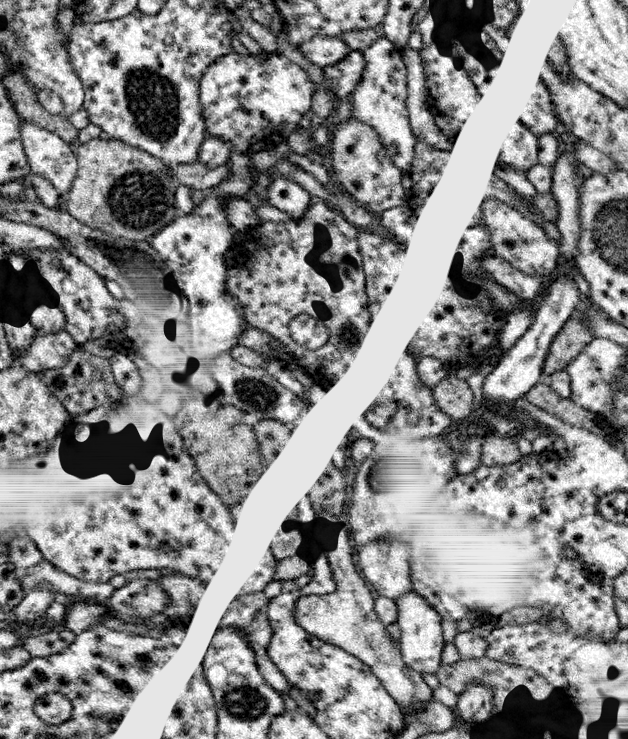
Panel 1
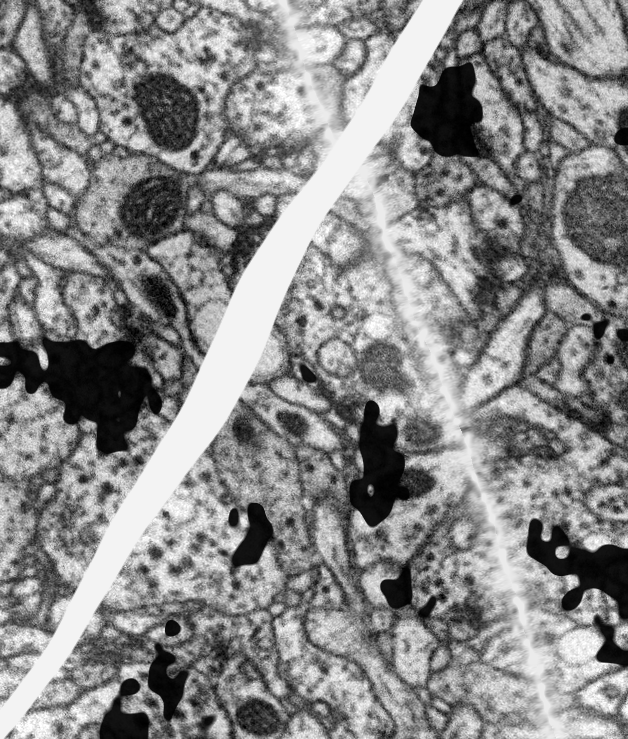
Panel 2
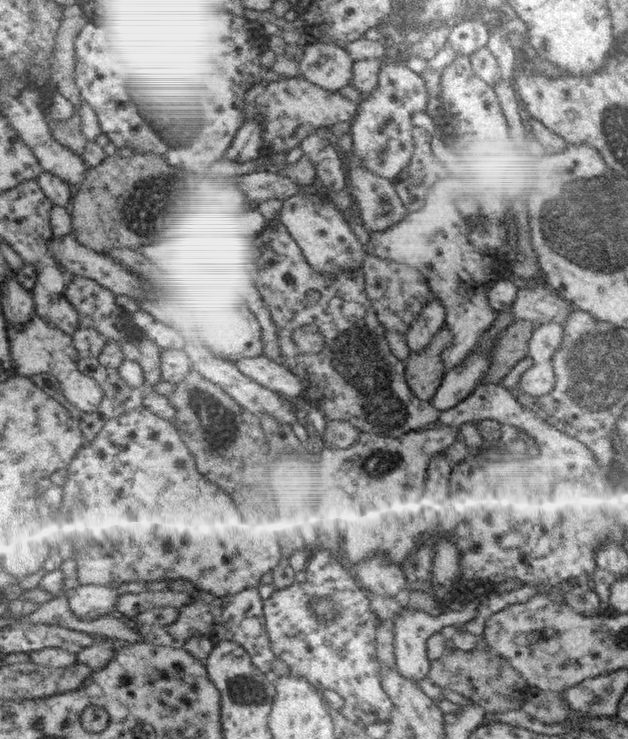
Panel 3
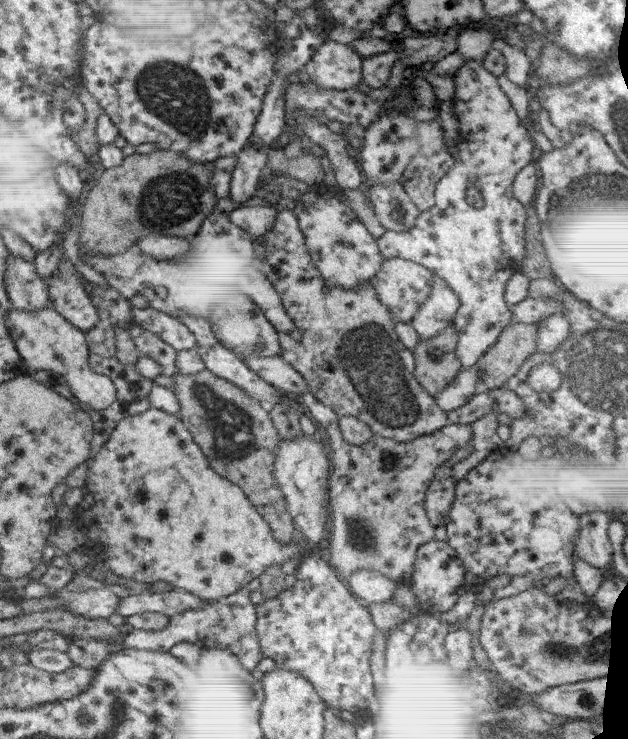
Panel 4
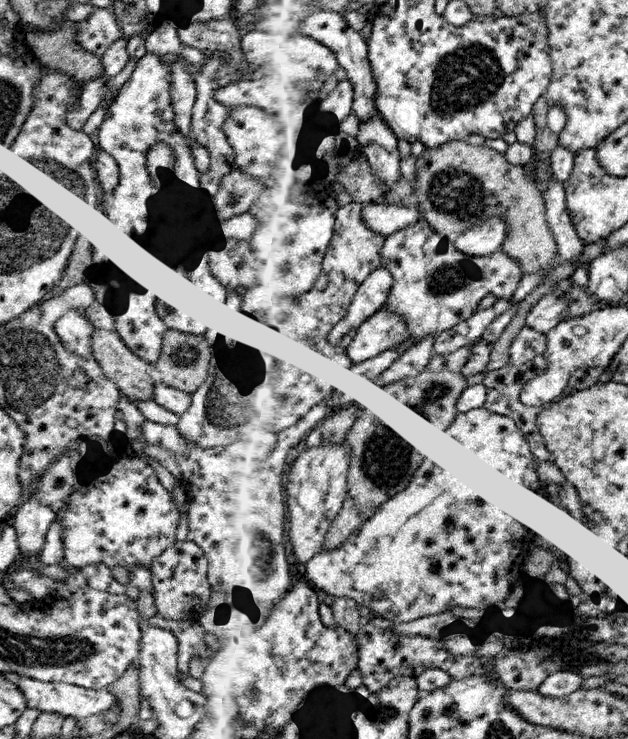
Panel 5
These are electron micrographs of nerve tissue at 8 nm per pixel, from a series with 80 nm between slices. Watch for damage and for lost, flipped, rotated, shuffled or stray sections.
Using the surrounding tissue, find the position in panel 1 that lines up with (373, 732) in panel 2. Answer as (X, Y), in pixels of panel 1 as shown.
(381, 728)

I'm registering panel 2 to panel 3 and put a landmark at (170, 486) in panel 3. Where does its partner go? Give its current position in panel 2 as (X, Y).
(199, 505)

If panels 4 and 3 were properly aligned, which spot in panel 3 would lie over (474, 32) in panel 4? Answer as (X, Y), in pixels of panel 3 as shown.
(464, 34)

